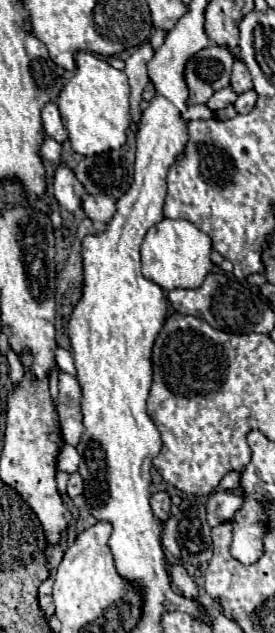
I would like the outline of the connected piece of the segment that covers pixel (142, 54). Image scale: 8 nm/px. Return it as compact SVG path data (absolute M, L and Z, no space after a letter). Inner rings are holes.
M150 43L140 45L128 59L126 59L126 69L124 73L130 79L130 89L132 89L132 97L130 97L130 111L132 111L132 119L138 123L140 121L140 101L142 101L142 91L146 87L148 73L146 73L146 63L154 57L154 49Z

